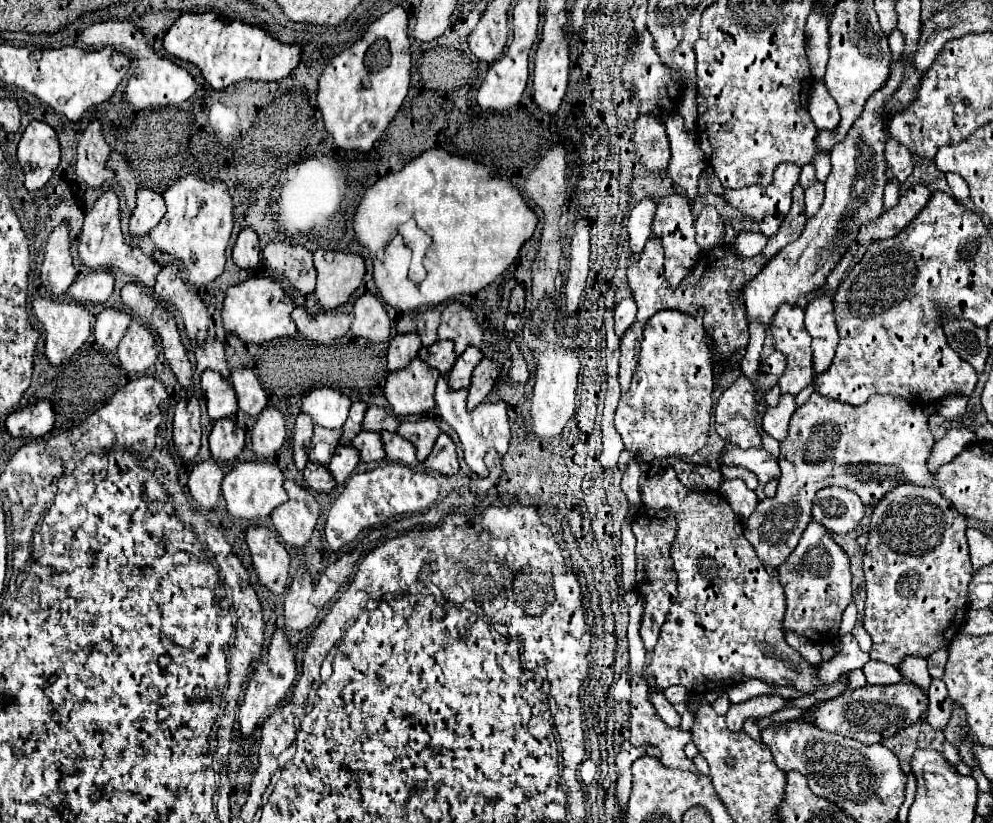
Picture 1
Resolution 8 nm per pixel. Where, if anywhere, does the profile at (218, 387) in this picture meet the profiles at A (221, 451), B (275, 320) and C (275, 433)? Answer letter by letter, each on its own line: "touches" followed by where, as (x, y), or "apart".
A: touches (220, 418)
B: apart
C: apart

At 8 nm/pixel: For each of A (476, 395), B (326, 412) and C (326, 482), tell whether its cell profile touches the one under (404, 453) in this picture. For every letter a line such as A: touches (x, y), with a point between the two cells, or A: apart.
A: apart
B: apart
C: apart

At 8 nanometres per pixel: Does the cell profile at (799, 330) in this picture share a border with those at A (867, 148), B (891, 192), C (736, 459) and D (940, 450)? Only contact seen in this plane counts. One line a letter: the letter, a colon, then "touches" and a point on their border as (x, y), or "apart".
A: touches (779, 306)
B: apart
C: apart
D: apart

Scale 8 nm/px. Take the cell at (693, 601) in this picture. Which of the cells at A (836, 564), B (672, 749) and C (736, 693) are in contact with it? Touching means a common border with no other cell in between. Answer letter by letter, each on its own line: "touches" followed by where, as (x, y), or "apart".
A: touches (785, 602)
B: touches (647, 674)
C: touches (737, 683)

